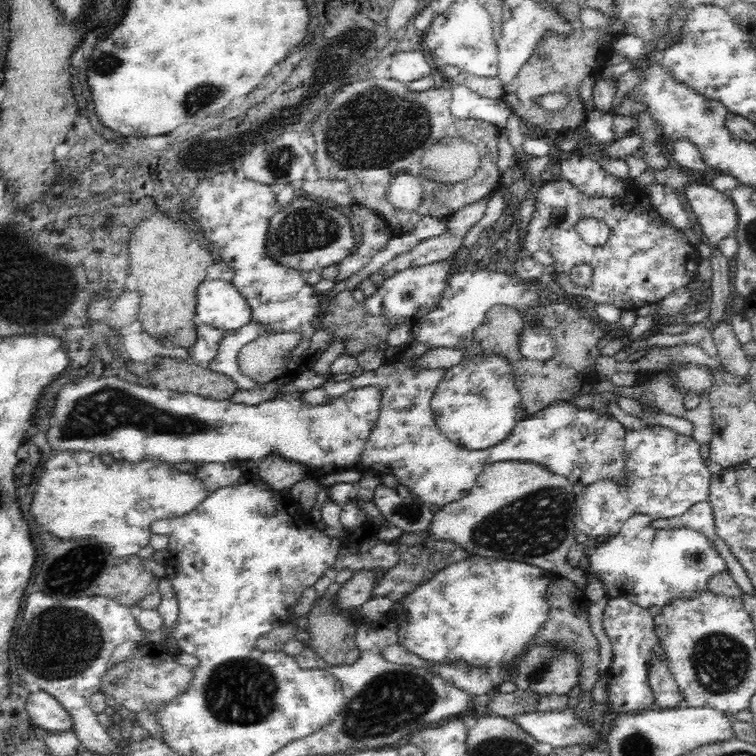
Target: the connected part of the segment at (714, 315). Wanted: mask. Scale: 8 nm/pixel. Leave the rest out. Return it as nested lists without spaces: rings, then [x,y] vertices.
[[[716,248],[716,251],[710,254],[709,261],[713,268],[713,277],[709,285],[709,306],[710,314],[704,319],[706,330],[712,332],[712,328],[716,326],[716,322],[728,320],[726,306],[735,295],[730,291],[730,259],[724,258],[722,251]]]

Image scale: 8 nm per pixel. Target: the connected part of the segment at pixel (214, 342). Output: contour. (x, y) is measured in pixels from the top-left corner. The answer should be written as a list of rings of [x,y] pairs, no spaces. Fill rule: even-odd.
[[[210,325],[198,326],[196,344],[187,348],[186,360],[200,368],[210,369],[212,360],[218,356],[219,344],[223,338],[224,333],[219,328],[212,328]]]

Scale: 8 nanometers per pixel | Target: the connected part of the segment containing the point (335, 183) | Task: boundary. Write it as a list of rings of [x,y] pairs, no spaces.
[[[319,178],[315,181],[304,180],[300,186],[298,195],[315,200],[329,200],[342,206],[350,206],[355,203],[350,191],[348,181],[330,180]]]

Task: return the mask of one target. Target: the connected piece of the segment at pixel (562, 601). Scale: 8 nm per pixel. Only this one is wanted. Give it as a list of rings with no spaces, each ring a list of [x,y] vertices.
[[[562,576],[548,584],[546,598],[549,602],[549,615],[535,634],[534,641],[540,644],[552,643],[556,647],[570,647],[580,652],[584,667],[580,674],[582,691],[577,696],[576,708],[579,708],[580,715],[584,716],[592,702],[592,688],[599,678],[597,667],[600,663],[599,640],[590,625],[589,600],[584,589],[576,587],[572,581]]]

